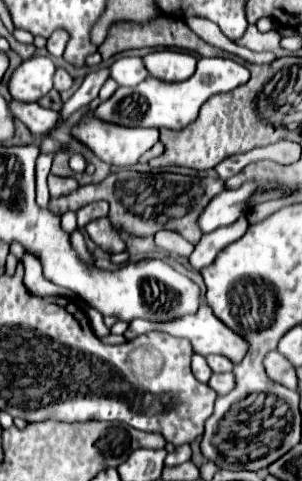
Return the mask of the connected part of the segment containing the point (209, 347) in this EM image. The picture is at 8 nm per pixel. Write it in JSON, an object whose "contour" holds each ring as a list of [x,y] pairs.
{"contour":[[[202,303],[198,307],[198,313],[192,313],[192,315],[186,315],[186,317],[178,317],[174,321],[146,321],[146,319],[134,319],[128,327],[128,331],[124,333],[124,337],[130,341],[142,333],[150,333],[150,331],[162,331],[162,333],[168,333],[172,337],[180,337],[180,339],[188,339],[192,343],[192,349],[194,353],[200,353],[200,355],[210,355],[210,353],[218,353],[218,355],[226,355],[232,363],[240,363],[242,357],[246,355],[246,349],[248,349],[248,343],[242,341],[242,337],[238,337],[234,331],[230,331],[222,321],[218,321],[212,313],[212,309]]]}

